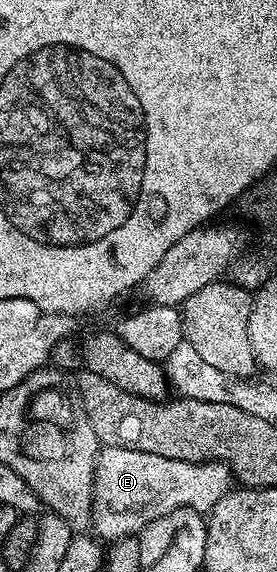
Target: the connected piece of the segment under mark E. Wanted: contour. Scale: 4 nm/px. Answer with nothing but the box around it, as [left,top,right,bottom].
[92,446,235,543]

